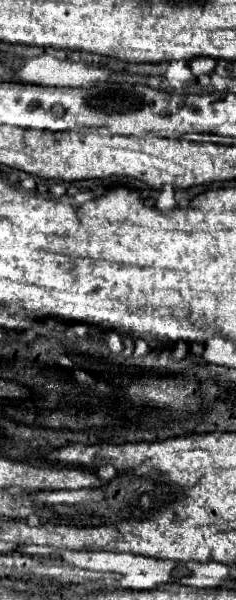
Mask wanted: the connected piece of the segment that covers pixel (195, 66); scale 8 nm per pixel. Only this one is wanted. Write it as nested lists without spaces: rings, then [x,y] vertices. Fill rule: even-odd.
[[[197,58],[197,60],[191,60],[189,62],[189,68],[193,72],[193,76],[201,76],[201,74],[213,74],[215,70],[215,60],[213,58]]]

